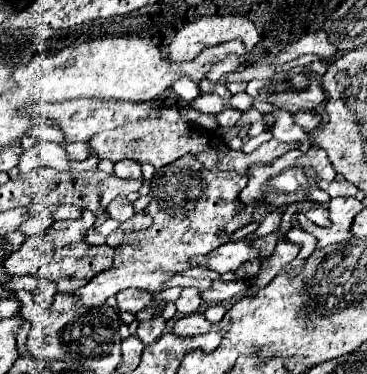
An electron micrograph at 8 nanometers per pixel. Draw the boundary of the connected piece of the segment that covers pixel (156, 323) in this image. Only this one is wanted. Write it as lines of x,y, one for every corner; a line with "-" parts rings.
153,316
149,320
141,320
139,322
139,328
137,328
137,336
139,340
149,346
155,338
159,338
163,334
163,328
165,328
165,320
161,316

